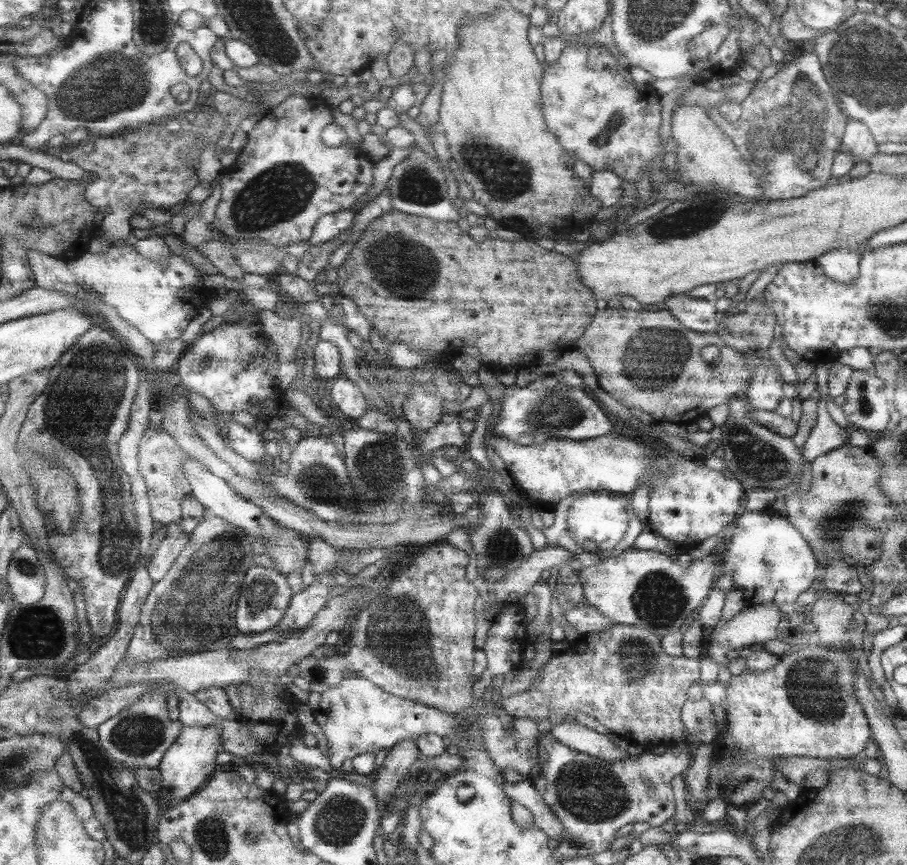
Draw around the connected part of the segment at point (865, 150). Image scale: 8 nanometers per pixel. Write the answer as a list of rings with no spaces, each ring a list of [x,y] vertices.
[[[849,119],[842,135],[841,145],[848,148],[848,153],[853,156],[854,160],[864,162],[877,153],[878,143],[865,124]]]

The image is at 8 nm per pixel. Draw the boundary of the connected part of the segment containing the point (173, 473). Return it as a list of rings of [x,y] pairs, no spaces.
[[[151,424],[143,435],[144,438],[139,446],[140,470],[147,478],[153,517],[166,526],[172,522],[179,522],[184,518],[185,498],[193,494],[194,489],[183,466],[194,458],[185,451],[179,440],[164,428],[163,424],[161,426]]]

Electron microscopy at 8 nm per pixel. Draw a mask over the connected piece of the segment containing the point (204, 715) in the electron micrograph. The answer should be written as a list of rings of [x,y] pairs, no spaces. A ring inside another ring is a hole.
[[[178,688],[177,694],[180,695],[181,722],[184,725],[207,727],[216,724],[220,719],[207,704],[198,698],[197,693]]]

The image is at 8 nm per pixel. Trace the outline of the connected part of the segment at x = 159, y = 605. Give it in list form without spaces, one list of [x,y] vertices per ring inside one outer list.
[[[208,515],[192,534],[188,547],[170,569],[168,576],[155,583],[130,643],[127,661],[131,664],[145,664],[163,658],[188,656],[233,646],[233,640],[241,633],[237,625],[241,588],[244,586],[248,571],[256,567],[254,557],[255,540],[247,530]]]

